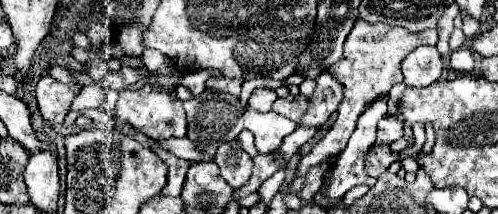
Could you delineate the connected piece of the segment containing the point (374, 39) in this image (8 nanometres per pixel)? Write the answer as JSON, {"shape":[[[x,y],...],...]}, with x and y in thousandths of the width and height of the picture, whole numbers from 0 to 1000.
{"shape":[[[719,89],[711,107],[711,136],[703,145],[695,201],[691,201],[691,248],[683,276],[683,304],[663,313],[663,341],[683,379],[691,416],[691,463],[683,481],[683,565],[671,575],[671,593],[627,687],[618,724],[606,734],[598,790],[594,790],[594,836],[586,846],[586,893],[598,902],[610,855],[610,808],[618,808],[622,780],[643,771],[655,734],[679,724],[691,706],[707,612],[715,603],[715,565],[727,537],[727,519],[759,453],[783,425],[787,397],[807,379],[807,332],[803,294],[819,248],[827,248],[843,210],[876,210],[880,145],[876,136],[855,136],[847,154],[823,154],[803,126],[783,126],[775,107],[731,107],[731,89]]]}

